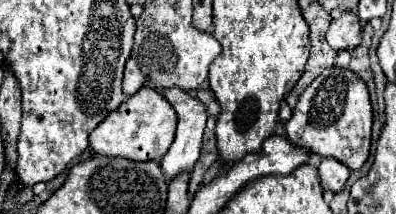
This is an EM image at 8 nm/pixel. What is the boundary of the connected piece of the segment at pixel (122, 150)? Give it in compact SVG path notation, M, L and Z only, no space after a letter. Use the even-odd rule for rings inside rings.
M140 87L134 95L130 95L108 119L104 119L90 133L90 147L98 155L106 157L128 157L132 161L162 161L166 151L174 141L176 131L176 113L172 105L154 89Z

